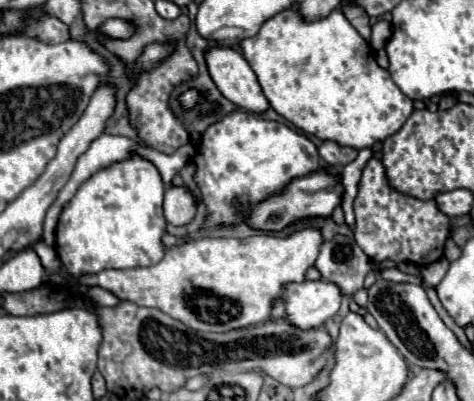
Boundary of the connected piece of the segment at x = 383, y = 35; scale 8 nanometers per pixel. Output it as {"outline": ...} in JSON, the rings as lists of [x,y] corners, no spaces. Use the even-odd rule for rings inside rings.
{"outline":[[[380,19],[380,21],[372,27],[370,45],[378,51],[378,49],[382,49],[382,47],[386,45],[386,41],[390,39],[390,35],[392,35],[392,27],[390,27],[390,23],[388,23],[386,19]]]}

